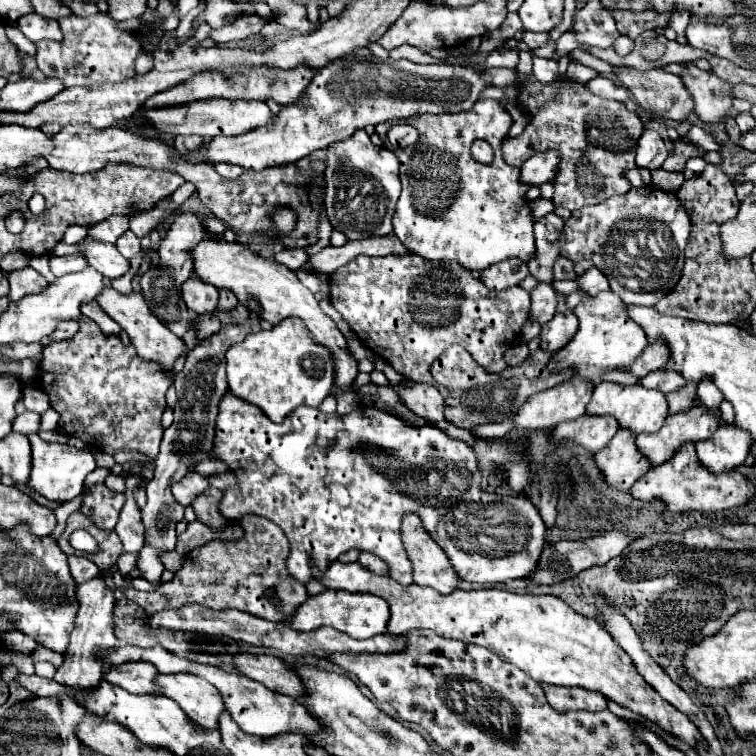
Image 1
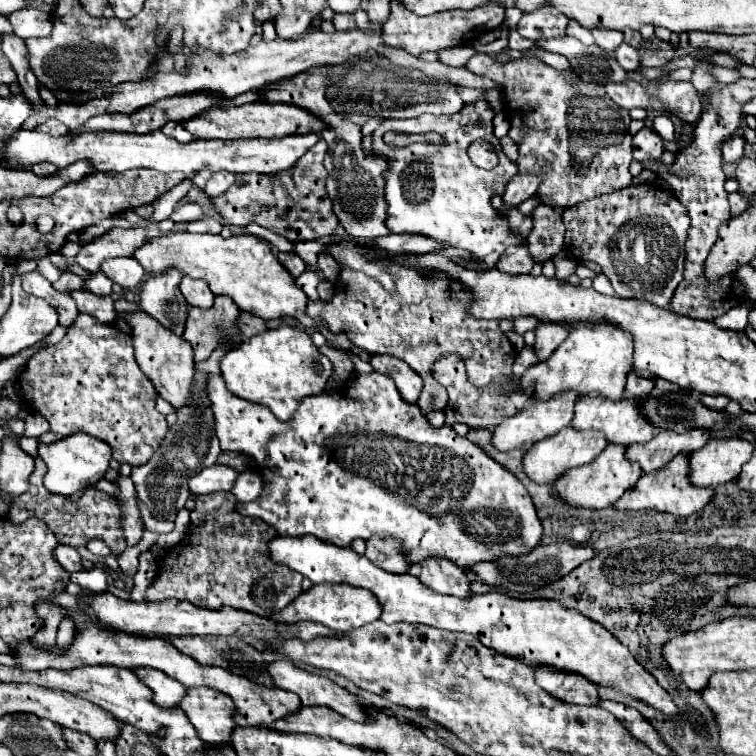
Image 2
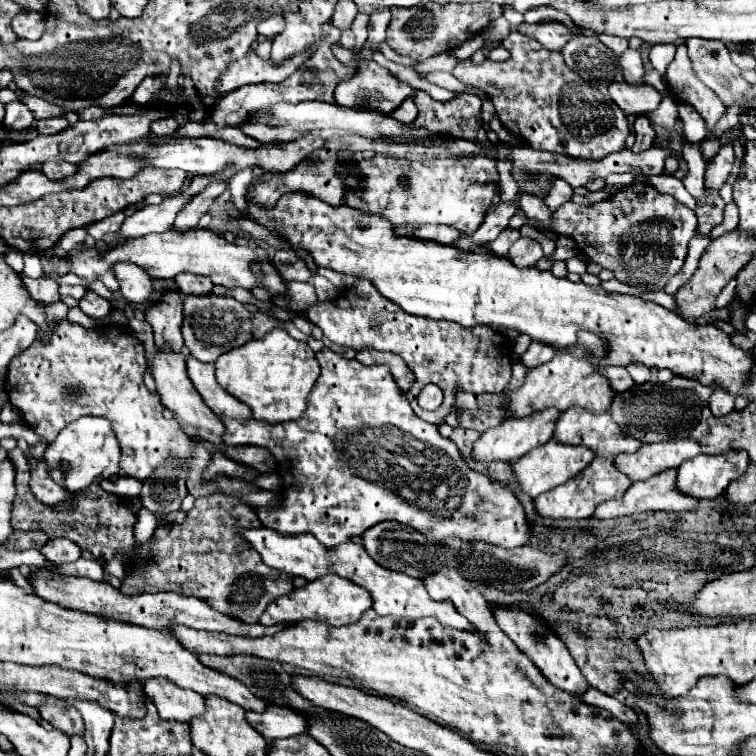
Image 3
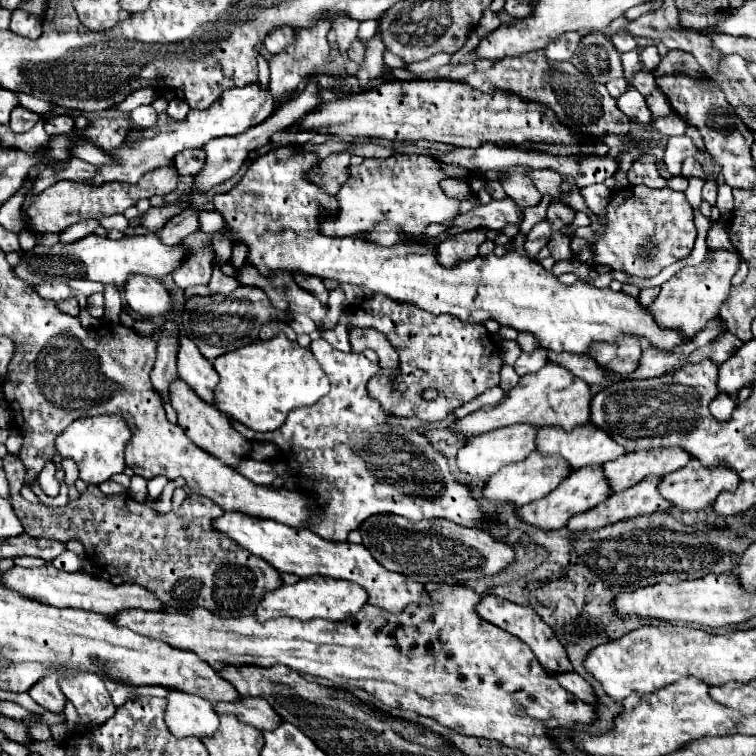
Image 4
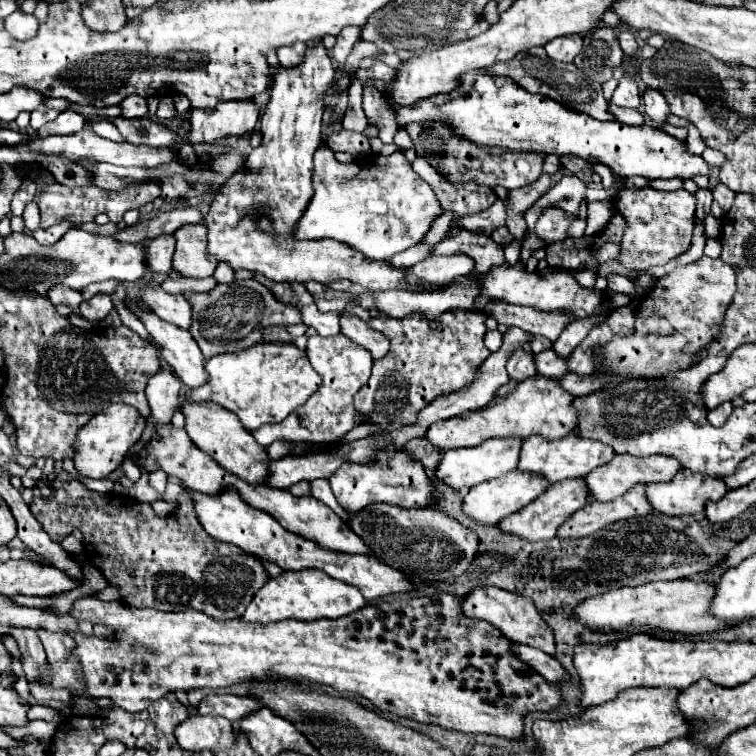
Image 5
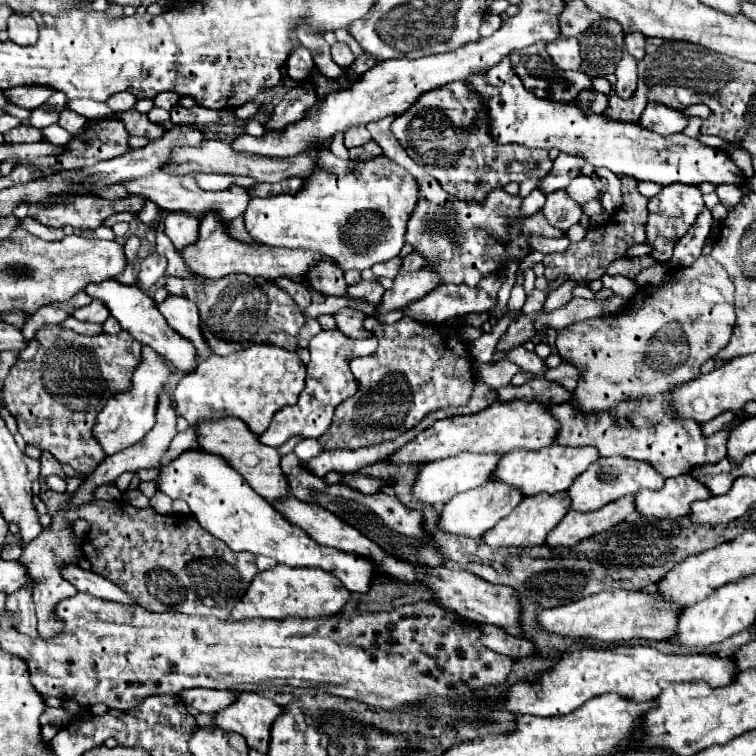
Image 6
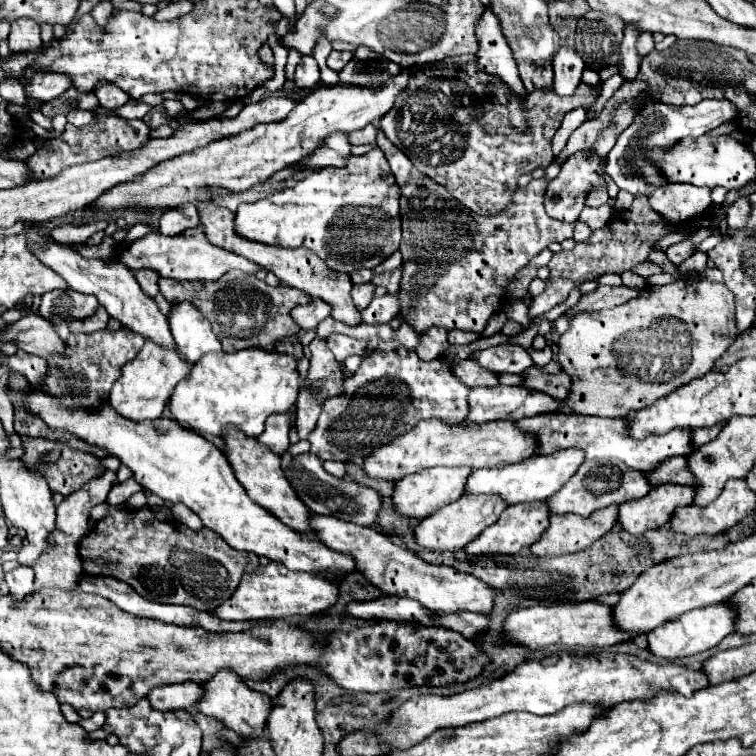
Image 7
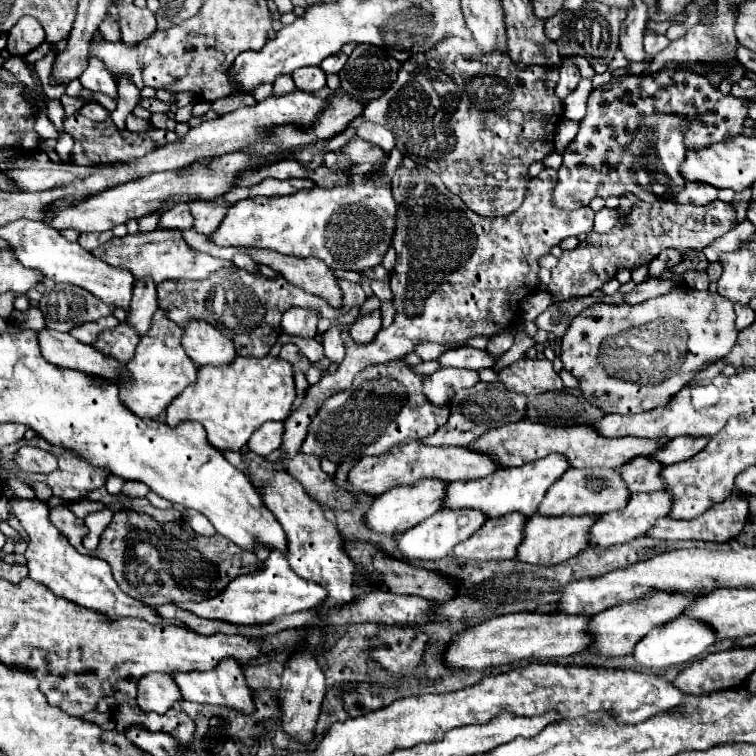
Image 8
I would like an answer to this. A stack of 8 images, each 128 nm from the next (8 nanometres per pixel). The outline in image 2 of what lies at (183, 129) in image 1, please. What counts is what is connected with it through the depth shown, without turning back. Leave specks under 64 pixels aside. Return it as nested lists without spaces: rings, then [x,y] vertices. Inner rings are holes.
[[[252,102],[244,106],[232,108],[212,108],[206,110],[190,120],[184,122],[186,130],[198,138],[284,138],[290,134],[306,134],[316,132],[320,134],[324,124],[312,116],[308,110],[290,104],[268,104],[268,102]]]

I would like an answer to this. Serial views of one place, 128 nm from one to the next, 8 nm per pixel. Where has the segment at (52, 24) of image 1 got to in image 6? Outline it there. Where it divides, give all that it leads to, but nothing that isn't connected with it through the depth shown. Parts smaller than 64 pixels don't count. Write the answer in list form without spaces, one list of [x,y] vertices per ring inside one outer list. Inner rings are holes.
[[[12,14],[8,18],[10,40],[20,46],[32,46],[38,40],[38,24],[30,14]]]

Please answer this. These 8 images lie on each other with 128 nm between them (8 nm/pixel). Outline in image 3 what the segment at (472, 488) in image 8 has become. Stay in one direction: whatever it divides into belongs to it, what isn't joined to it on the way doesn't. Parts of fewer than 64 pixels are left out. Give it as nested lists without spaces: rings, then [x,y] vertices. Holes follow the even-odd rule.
[[[566,410],[554,430],[554,438],[566,444],[584,444],[596,456],[618,456],[640,450],[642,442],[620,430],[610,412],[588,414],[586,410]]]

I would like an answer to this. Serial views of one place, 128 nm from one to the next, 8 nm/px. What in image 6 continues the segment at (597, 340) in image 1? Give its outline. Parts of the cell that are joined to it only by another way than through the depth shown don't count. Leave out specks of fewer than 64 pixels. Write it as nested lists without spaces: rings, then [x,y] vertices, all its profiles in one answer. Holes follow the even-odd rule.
[[[512,400],[512,402],[494,402],[482,412],[470,414],[470,416],[450,416],[444,420],[436,420],[430,428],[422,430],[412,442],[396,450],[388,460],[394,464],[402,462],[418,462],[426,464],[432,460],[442,460],[448,456],[454,456],[458,452],[478,452],[488,454],[496,452],[500,456],[508,454],[514,448],[546,448],[548,444],[554,444],[556,430],[560,430],[560,424],[552,414],[548,414],[550,406],[542,404],[538,400]]]

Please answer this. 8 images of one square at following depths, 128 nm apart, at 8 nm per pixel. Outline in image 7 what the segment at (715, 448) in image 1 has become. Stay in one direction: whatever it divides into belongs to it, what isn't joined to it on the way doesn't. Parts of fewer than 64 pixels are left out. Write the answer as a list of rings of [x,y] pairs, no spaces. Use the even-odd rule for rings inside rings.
[[[666,482],[652,488],[644,498],[624,502],[624,506],[620,506],[618,524],[632,534],[642,534],[668,524],[674,510],[688,504],[692,504],[692,486]]]

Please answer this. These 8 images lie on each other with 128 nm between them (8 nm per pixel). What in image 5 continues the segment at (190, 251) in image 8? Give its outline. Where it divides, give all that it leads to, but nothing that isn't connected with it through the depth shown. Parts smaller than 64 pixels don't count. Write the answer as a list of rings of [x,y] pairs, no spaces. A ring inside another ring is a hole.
[[[322,40],[316,42],[314,46],[306,48],[306,54],[298,66],[292,66],[292,68],[278,66],[278,70],[272,76],[270,100],[264,108],[262,120],[260,120],[262,134],[264,134],[262,146],[254,148],[250,152],[250,156],[246,158],[252,174],[250,176],[236,174],[236,178],[228,178],[218,188],[212,206],[210,206],[208,214],[204,216],[204,222],[208,226],[208,252],[214,254],[218,260],[230,262],[234,266],[234,270],[246,268],[250,272],[260,272],[268,280],[274,280],[274,282],[316,280],[322,284],[330,284],[334,280],[350,280],[352,284],[360,284],[372,292],[388,290],[388,288],[408,288],[414,292],[436,290],[434,286],[430,286],[426,282],[410,284],[406,280],[406,268],[396,268],[390,264],[390,260],[372,262],[372,258],[364,258],[364,254],[360,254],[358,250],[352,250],[350,246],[344,246],[344,242],[332,242],[326,238],[324,240],[292,238],[292,230],[296,230],[296,220],[300,218],[300,214],[304,214],[304,206],[308,206],[308,202],[312,198],[312,170],[314,170],[312,156],[318,150],[318,146],[322,144],[321,125],[324,98],[326,98],[328,88],[334,82],[334,76],[336,76],[336,66],[332,64],[330,52],[322,44]],[[256,210],[268,210],[268,214],[272,214],[272,234],[268,234],[256,226],[256,220],[252,218],[252,214],[256,214]]]

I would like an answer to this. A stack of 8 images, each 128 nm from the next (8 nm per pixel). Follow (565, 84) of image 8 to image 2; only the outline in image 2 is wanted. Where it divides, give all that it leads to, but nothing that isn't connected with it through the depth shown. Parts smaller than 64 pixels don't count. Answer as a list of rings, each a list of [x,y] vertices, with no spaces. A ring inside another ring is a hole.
[[[542,6],[542,10],[532,10],[524,14],[516,30],[520,36],[530,40],[558,38],[558,36],[566,36],[566,24],[568,18],[564,18],[564,14],[552,10],[552,6]]]

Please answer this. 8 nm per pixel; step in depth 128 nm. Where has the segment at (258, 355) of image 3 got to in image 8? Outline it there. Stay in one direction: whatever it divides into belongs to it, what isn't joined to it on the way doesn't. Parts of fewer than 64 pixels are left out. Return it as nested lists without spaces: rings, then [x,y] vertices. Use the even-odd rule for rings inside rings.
[[[236,358],[234,366],[200,366],[200,378],[196,378],[196,386],[188,386],[184,394],[178,394],[170,406],[166,408],[166,424],[176,426],[184,420],[200,422],[208,432],[208,442],[218,450],[242,450],[250,436],[268,420],[284,420],[290,414],[290,406],[296,398],[296,386],[292,378],[292,364],[274,358]]]

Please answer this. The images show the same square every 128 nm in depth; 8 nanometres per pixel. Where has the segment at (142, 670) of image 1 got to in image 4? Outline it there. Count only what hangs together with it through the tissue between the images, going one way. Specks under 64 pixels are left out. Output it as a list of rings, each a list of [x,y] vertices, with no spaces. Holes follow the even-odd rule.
[[[172,690],[168,696],[168,706],[164,712],[166,726],[176,738],[186,738],[186,736],[212,736],[218,728],[218,714],[212,710],[212,702]]]

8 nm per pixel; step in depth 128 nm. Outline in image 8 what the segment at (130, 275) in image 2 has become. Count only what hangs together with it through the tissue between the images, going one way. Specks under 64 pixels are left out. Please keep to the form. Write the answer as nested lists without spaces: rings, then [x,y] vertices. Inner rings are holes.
[[[192,320],[182,334],[184,352],[196,362],[202,364],[230,364],[236,358],[234,342],[222,336],[214,326],[204,320]]]

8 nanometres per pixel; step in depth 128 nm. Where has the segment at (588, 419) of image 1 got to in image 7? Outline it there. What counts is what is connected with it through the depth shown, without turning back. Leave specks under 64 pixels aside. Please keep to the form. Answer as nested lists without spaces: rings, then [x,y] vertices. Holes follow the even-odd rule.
[[[464,494],[456,502],[420,520],[420,524],[416,526],[416,542],[422,548],[430,548],[430,550],[462,550],[468,542],[480,536],[484,528],[492,526],[506,508],[508,508],[506,502],[502,502],[502,498],[496,498],[492,494],[476,494],[476,496]]]

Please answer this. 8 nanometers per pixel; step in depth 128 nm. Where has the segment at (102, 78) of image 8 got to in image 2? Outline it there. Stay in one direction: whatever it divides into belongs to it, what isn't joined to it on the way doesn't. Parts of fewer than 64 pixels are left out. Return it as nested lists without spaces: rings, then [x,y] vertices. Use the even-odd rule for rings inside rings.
[[[170,122],[168,126],[164,126],[164,128],[162,128],[162,132],[166,132],[166,134],[170,134],[170,136],[174,136],[178,142],[192,142],[192,140],[194,140],[194,136],[192,136],[190,132],[186,132],[182,124],[176,124],[176,122]]]

